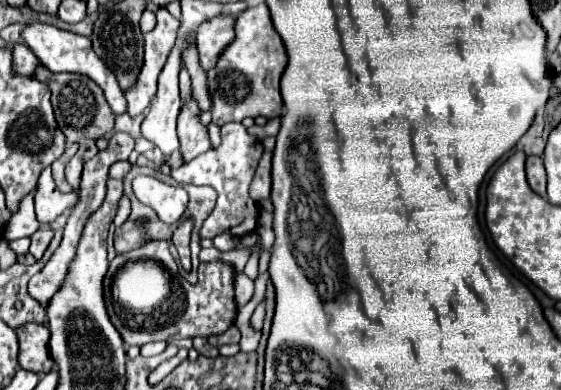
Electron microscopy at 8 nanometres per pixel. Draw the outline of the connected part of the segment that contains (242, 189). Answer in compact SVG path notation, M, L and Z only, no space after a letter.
M228 122L222 126L222 144L218 148L210 148L206 154L194 158L192 162L186 162L176 170L176 174L186 174L188 184L206 184L212 186L218 192L218 202L214 212L206 218L200 236L202 238L214 238L222 232L230 232L236 226L242 226L242 236L250 234L256 228L258 212L256 204L252 202L248 188L254 178L258 160L264 152L264 146L260 140L248 134L248 130L238 122Z

